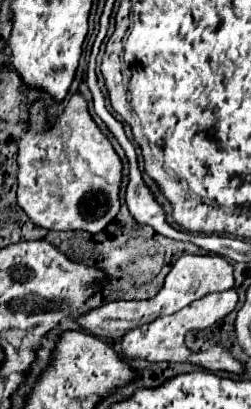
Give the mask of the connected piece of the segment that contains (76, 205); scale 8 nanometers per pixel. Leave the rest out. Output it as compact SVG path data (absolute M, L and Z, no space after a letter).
M74 94L68 100L62 118L52 130L44 124L38 134L26 134L20 140L18 204L36 226L98 234L120 212L120 184L122 160L92 120L82 94Z

